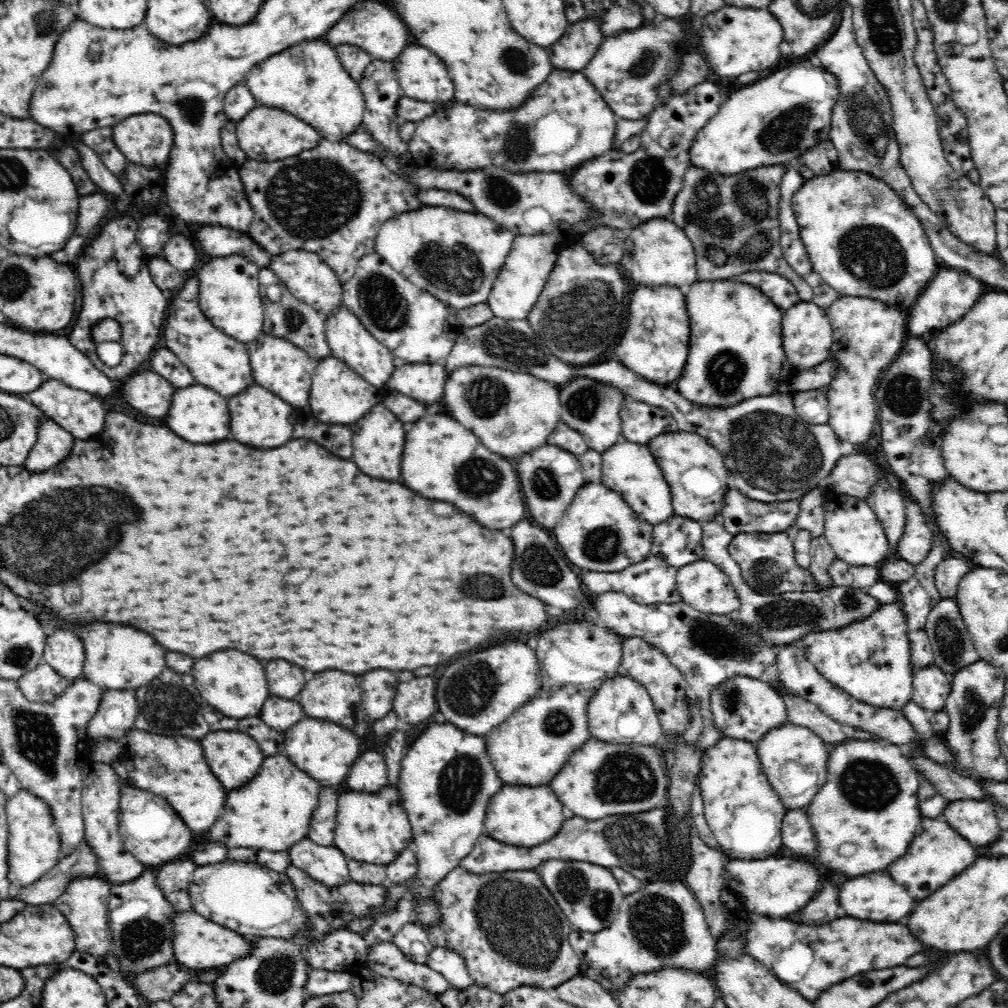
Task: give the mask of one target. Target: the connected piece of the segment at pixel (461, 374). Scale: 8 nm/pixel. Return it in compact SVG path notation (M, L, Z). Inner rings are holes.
M466 365L447 375L444 403L450 415L462 426L468 426L492 452L516 458L546 444L546 438L561 421L558 388L532 374L498 367Z

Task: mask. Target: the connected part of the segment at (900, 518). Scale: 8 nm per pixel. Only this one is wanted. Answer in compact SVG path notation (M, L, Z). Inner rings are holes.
M878 476L866 502L874 509L878 520L882 523L890 548L895 554L906 524L904 498L892 489L884 477Z

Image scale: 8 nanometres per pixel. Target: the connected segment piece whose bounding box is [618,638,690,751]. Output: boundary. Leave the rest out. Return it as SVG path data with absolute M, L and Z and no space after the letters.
M626 638L622 642L622 660L618 674L637 680L646 687L662 725L662 741L666 747L673 749L675 736L686 732L689 725L689 702L685 676L670 662L670 659L659 649L648 644L644 639Z

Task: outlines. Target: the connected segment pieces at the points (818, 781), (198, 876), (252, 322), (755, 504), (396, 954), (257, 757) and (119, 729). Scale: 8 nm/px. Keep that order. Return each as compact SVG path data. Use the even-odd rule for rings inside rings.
M790 722L769 730L755 745L764 775L768 776L782 805L787 810L807 808L826 783L829 745L813 730Z
M224 860L220 864L200 865L193 870L193 875L188 885L188 892L193 912L250 938L293 940L304 927L306 929L311 927L307 914L304 913L304 910L298 904L296 891L288 875L285 872L270 870L266 866L254 862Z
M230 254L212 258L197 270L199 280L199 304L206 316L218 330L242 343L255 341L263 332L264 306L259 291L258 274L261 268L243 254Z
M728 488L719 518L732 536L742 532L784 532L796 525L801 503L800 499L763 503Z
M376 942L370 946L370 954L364 963L375 975L398 979L402 982L420 986L438 996L451 986L444 975L426 963L416 964L408 960L400 947L394 942Z
M210 732L200 742L208 766L228 790L250 782L265 759L258 743L242 732Z
M105 689L96 714L88 722L88 746L93 747L98 738L122 739L135 728L138 712L134 690Z

